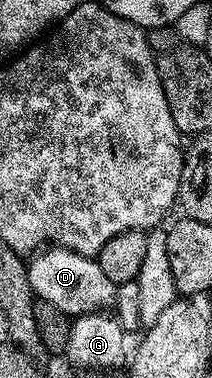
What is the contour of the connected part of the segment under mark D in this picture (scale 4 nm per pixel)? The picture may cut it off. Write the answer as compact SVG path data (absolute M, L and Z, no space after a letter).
M50 245L30 258L33 259L27 262L29 287L40 301L50 302L59 312L70 316L92 314L114 305L114 284L103 276L103 268L90 255Z

